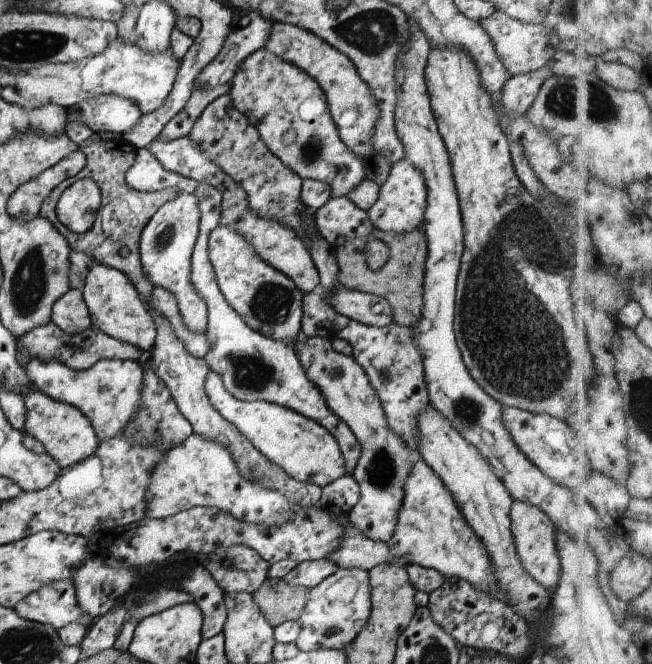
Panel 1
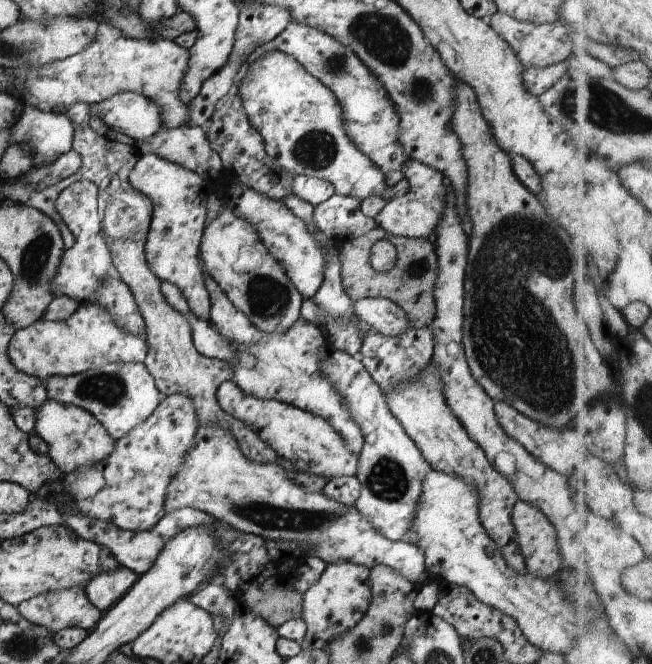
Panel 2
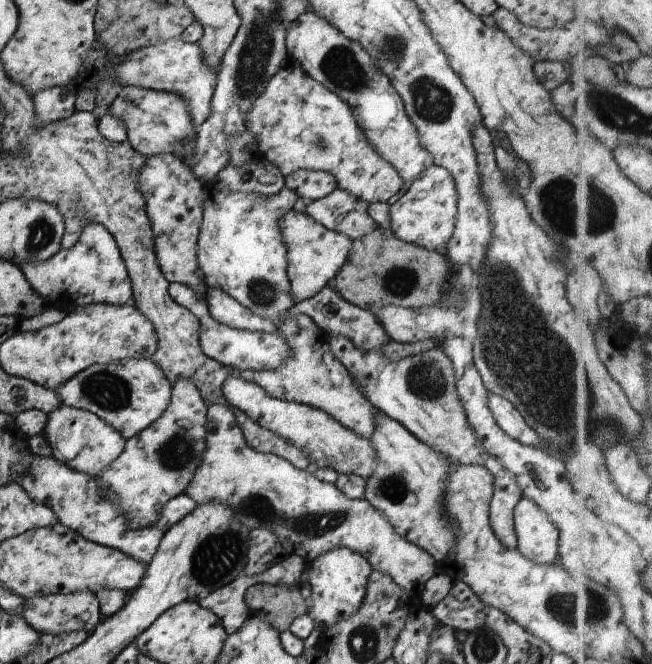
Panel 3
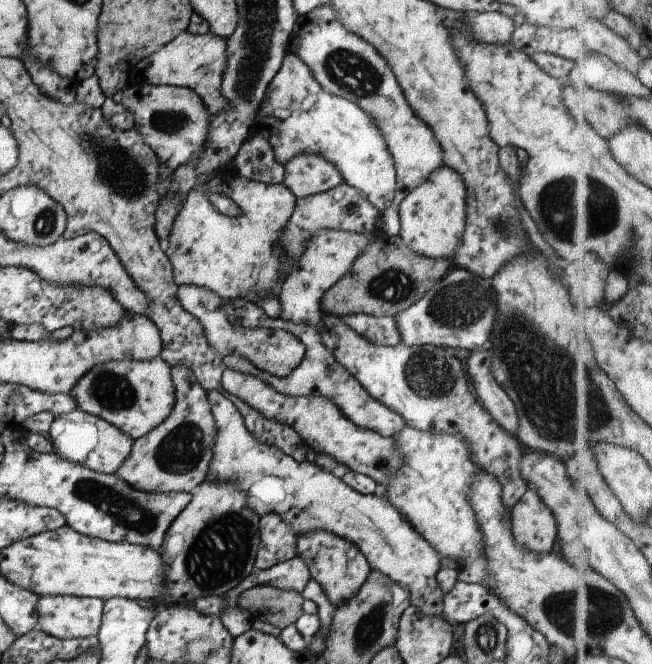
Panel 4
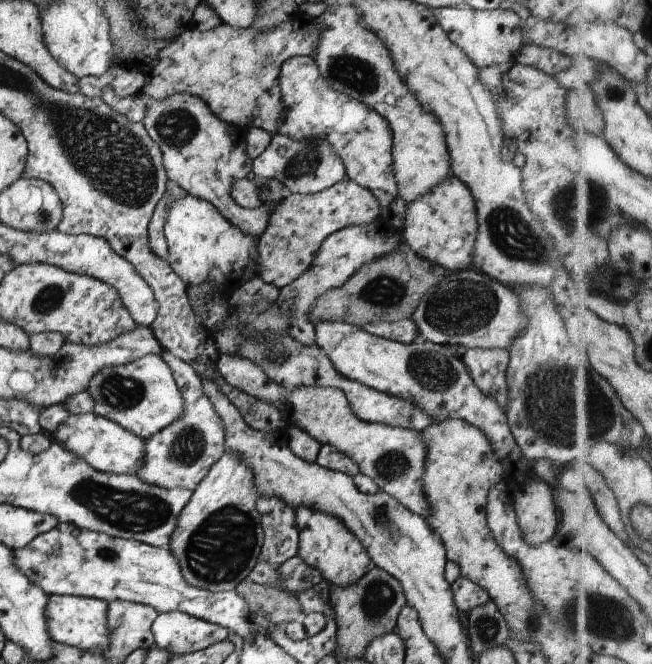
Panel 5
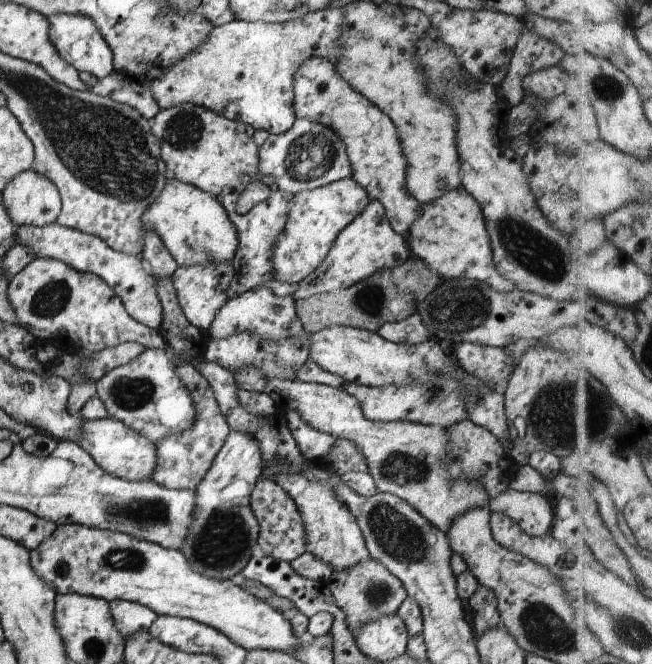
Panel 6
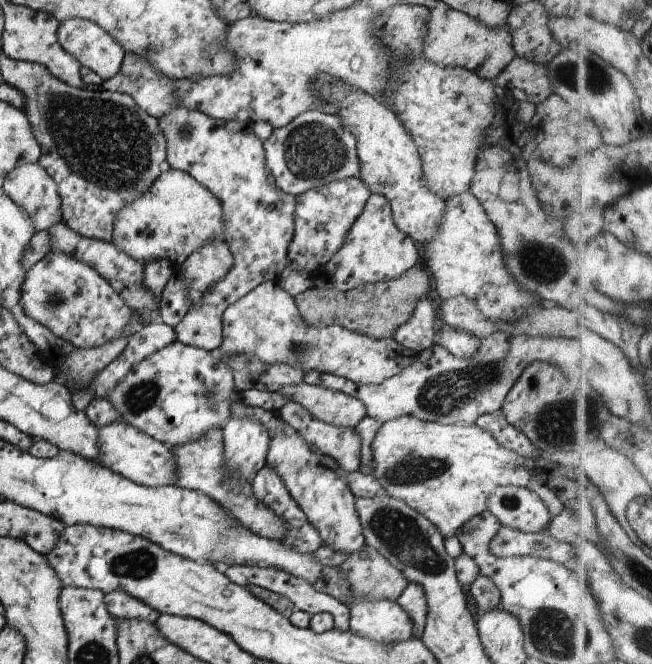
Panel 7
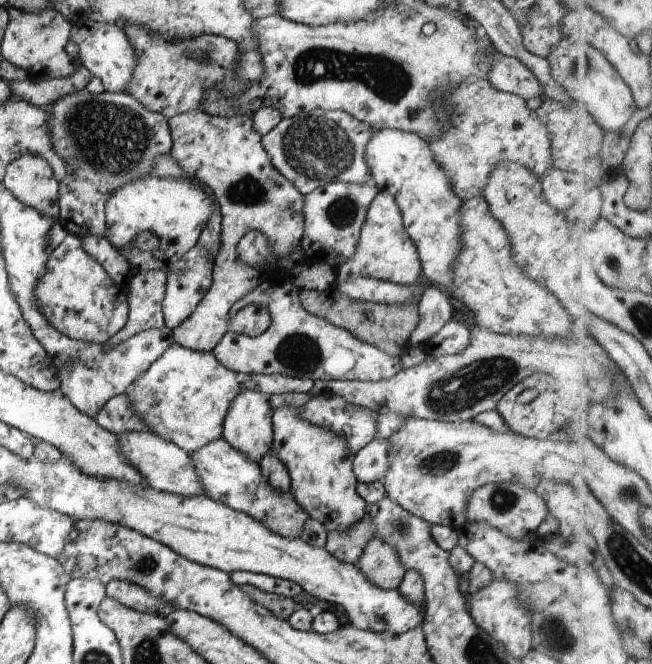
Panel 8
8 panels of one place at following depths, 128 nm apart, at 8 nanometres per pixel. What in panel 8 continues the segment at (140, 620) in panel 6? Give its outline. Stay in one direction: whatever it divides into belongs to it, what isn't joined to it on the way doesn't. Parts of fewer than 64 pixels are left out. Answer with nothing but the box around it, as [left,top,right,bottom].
[105,580,175,618]

